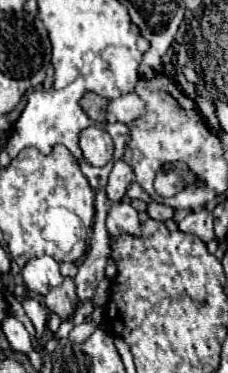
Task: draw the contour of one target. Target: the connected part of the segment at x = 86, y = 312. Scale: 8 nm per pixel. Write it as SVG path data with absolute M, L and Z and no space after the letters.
M92 299L85 301L82 306L76 310L72 324L78 325L84 322L85 318L90 316L94 310Z

